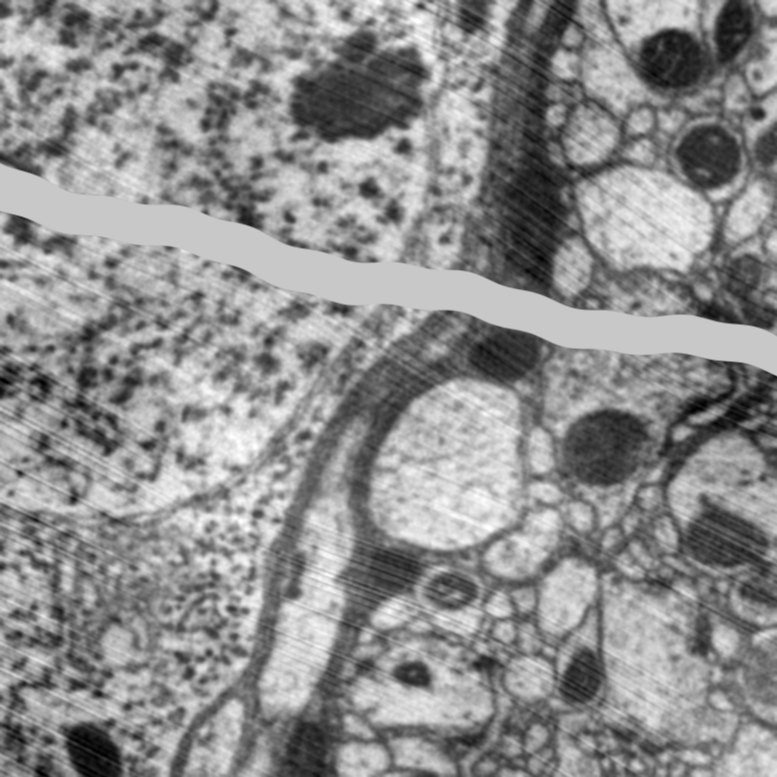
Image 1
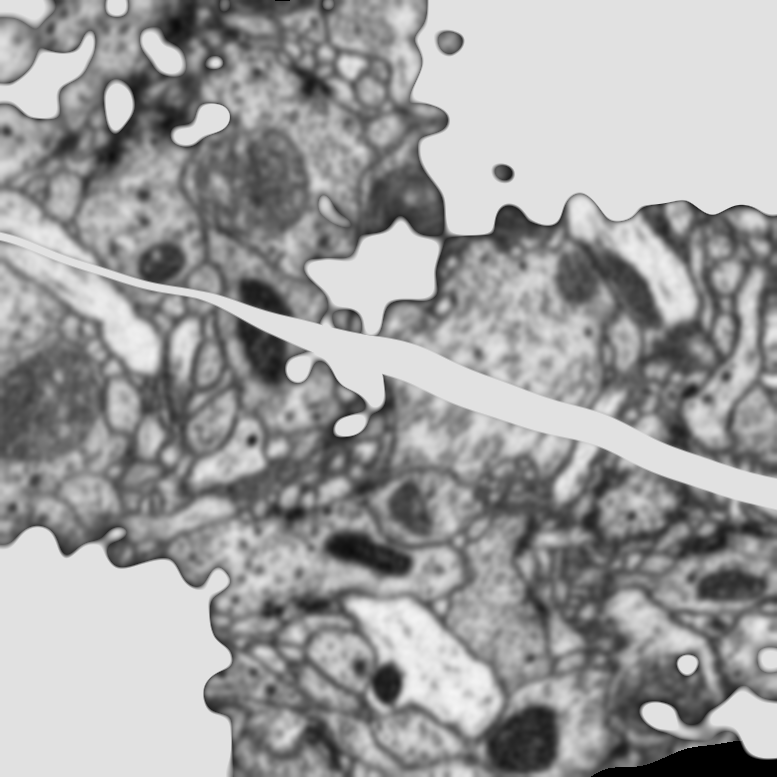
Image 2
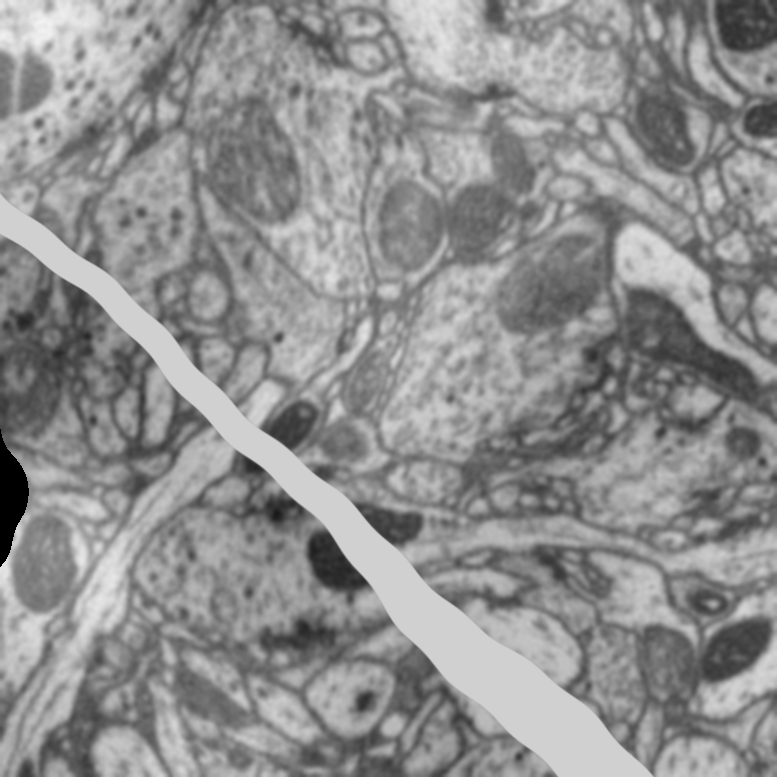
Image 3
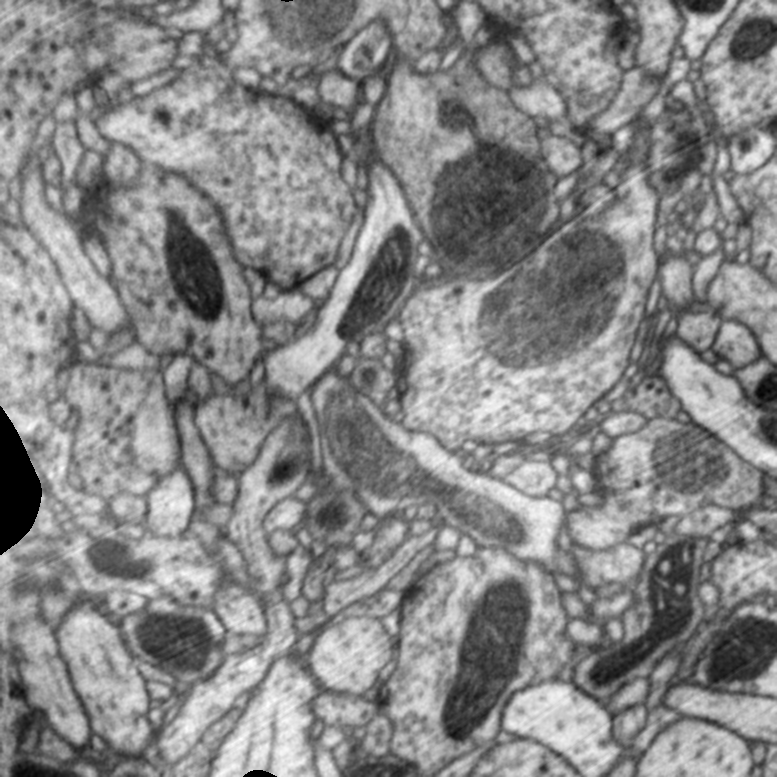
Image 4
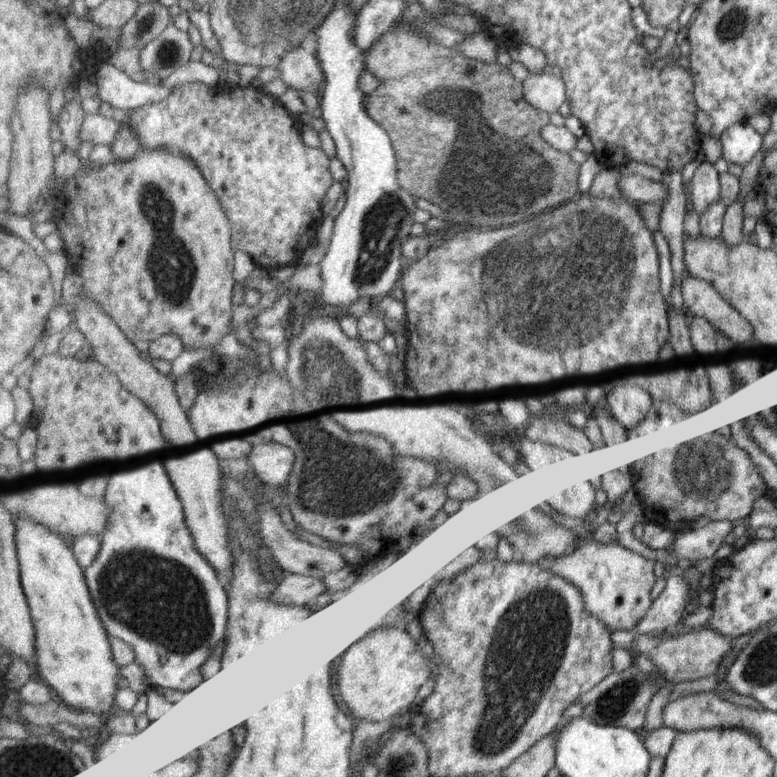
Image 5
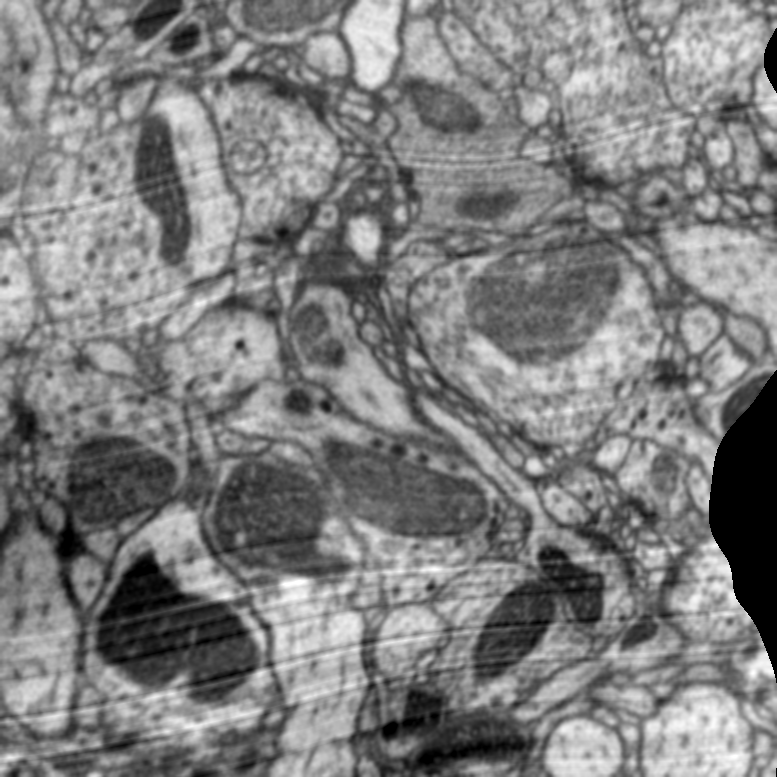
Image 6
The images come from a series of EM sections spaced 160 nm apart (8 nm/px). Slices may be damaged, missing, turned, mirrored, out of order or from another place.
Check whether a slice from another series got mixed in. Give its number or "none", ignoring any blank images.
1

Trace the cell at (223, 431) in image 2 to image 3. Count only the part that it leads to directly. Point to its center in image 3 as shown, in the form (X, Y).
(254, 358)

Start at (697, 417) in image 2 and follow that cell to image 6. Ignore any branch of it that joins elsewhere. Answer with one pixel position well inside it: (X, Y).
(610, 460)

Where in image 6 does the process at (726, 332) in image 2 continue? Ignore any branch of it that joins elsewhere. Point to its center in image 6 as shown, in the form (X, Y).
(698, 327)

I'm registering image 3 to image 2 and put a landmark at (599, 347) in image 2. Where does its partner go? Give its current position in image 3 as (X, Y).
(572, 349)

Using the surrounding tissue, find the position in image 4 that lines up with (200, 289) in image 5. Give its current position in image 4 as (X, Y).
(216, 294)

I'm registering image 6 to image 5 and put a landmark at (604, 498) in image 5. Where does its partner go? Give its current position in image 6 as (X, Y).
(598, 512)

